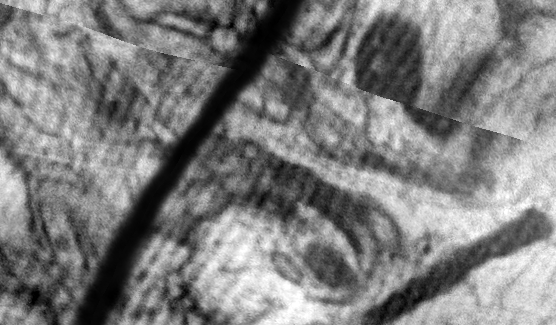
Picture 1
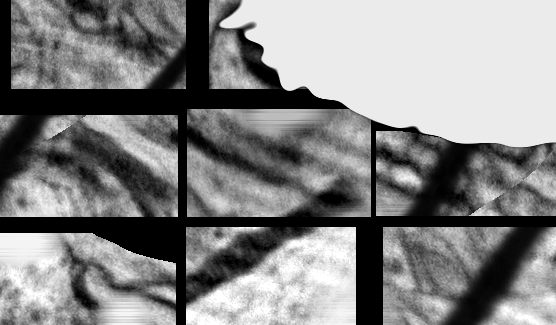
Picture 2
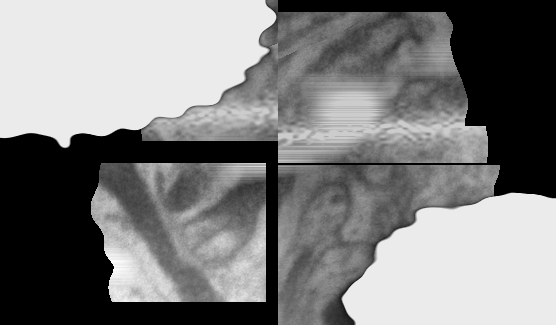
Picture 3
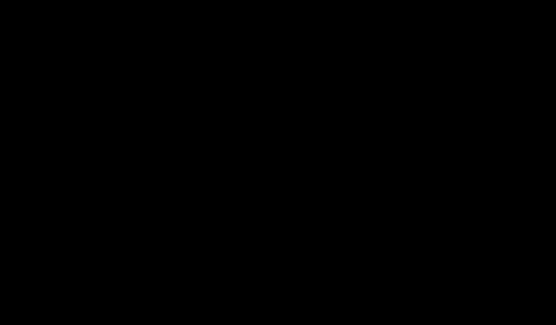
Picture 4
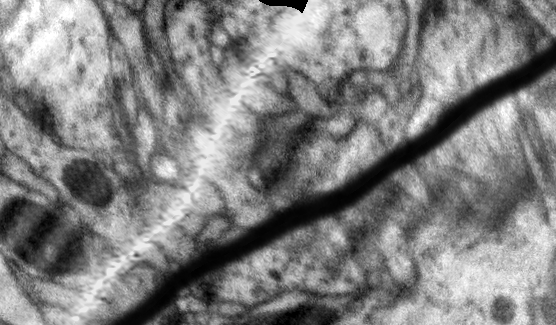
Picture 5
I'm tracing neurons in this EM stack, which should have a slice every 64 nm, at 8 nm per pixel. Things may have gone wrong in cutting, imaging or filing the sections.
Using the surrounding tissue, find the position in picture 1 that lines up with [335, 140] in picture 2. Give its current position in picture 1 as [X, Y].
[528, 169]

